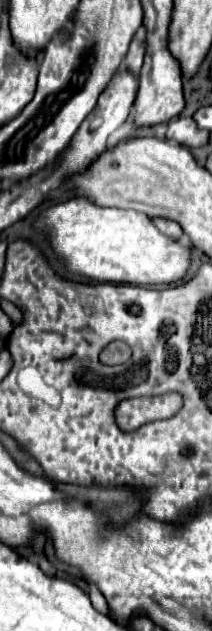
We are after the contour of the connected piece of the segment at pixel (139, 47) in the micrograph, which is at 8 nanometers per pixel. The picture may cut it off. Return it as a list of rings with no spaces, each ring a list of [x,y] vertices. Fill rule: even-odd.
[[[140,27],[136,31],[132,43],[130,43],[130,49],[128,49],[128,55],[126,55],[126,63],[124,63],[136,75],[138,75],[138,71],[142,67],[142,59],[144,59],[144,39],[146,39],[146,31],[144,31],[144,27]]]

